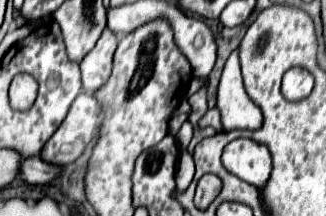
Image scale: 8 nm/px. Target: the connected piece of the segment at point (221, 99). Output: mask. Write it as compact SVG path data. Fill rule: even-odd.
M235 49L225 63L217 87L217 109L221 113L223 129L257 129L263 115L253 101L249 101L239 63L239 49Z

